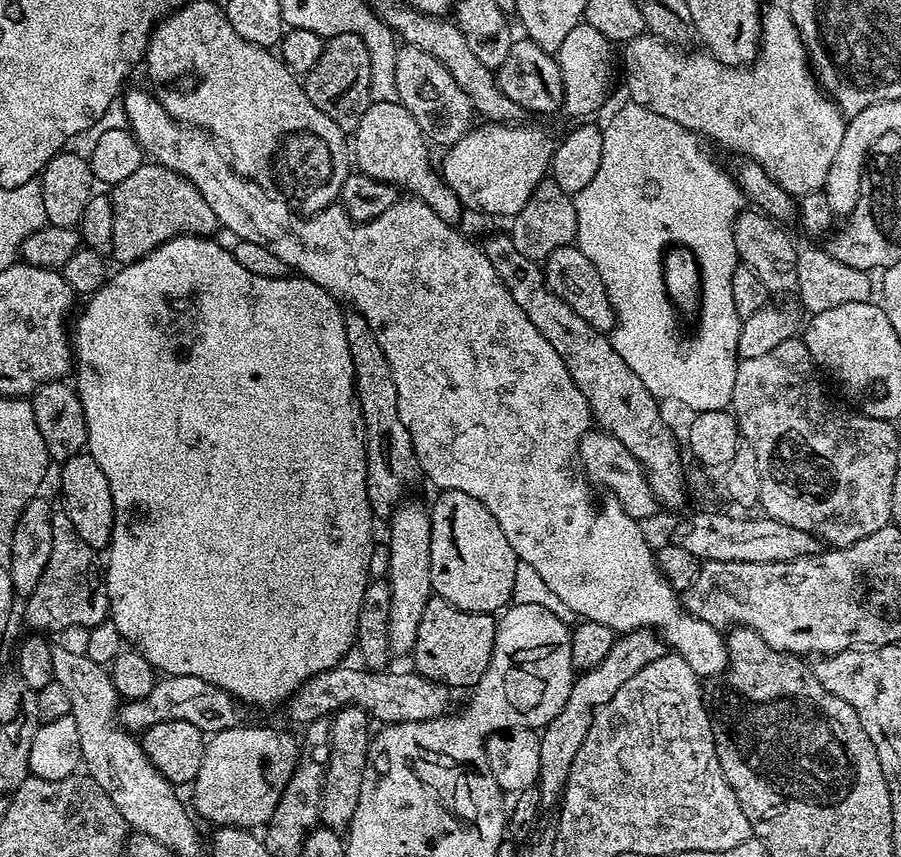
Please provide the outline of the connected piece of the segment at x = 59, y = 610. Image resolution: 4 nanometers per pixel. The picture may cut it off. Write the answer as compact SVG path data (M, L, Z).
M63 507L52 509L52 537L54 546L50 546L50 562L42 570L42 582L23 601L24 620L29 629L40 634L57 634L70 626L82 626L90 629L109 619L108 590L102 575L102 560L97 549L82 542L74 522L66 515Z

